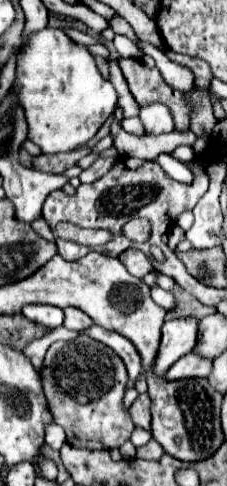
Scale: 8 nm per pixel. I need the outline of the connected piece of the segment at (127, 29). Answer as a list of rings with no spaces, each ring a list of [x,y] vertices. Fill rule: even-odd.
[[[113,16],[111,20],[109,20],[109,26],[113,28],[113,32],[115,34],[123,34],[123,36],[127,36],[129,40],[133,40],[135,44],[139,42],[139,38],[137,38],[137,34],[133,32],[133,28],[125,22],[125,18],[119,18],[119,16]]]

